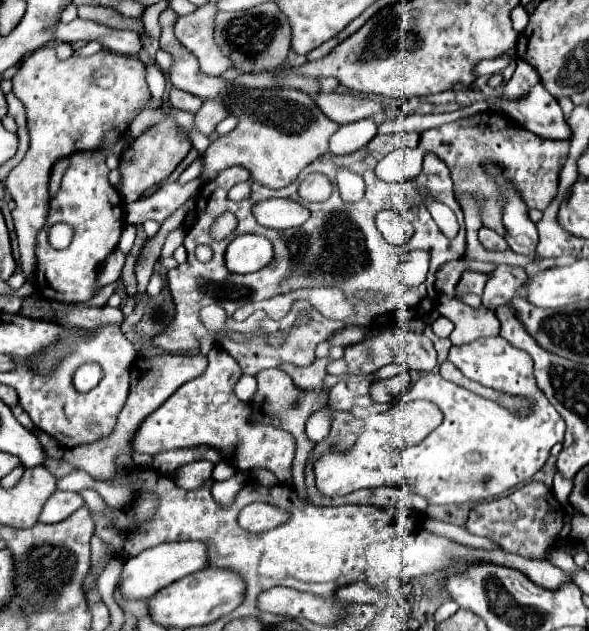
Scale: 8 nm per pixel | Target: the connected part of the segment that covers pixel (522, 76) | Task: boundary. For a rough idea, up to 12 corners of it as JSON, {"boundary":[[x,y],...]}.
{"boundary":[[523,60],[505,84],[503,98],[521,98],[539,82]]}

